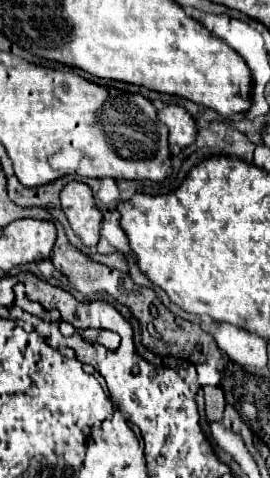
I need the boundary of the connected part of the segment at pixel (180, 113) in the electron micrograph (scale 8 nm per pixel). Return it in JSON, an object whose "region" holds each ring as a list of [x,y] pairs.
{"region":[[[174,103],[164,105],[164,109],[158,111],[158,119],[168,127],[168,139],[172,145],[188,147],[196,139],[196,121],[190,117],[190,113]]]}

